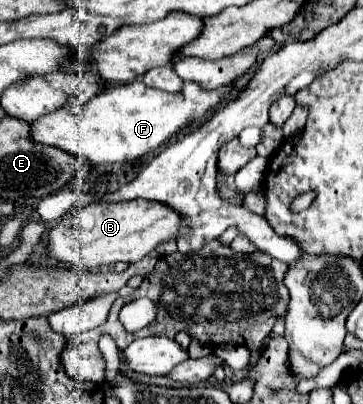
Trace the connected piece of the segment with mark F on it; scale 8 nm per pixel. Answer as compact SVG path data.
M141 81L123 83L119 87L105 89L85 105L73 101L61 111L53 111L53 115L45 115L45 119L33 121L31 139L61 147L71 155L85 155L93 165L133 161L173 139L183 127L193 125L213 113L223 101L231 99L233 87L235 81L215 89L205 89L195 81L185 81L183 91L167 93L155 87L147 87Z

